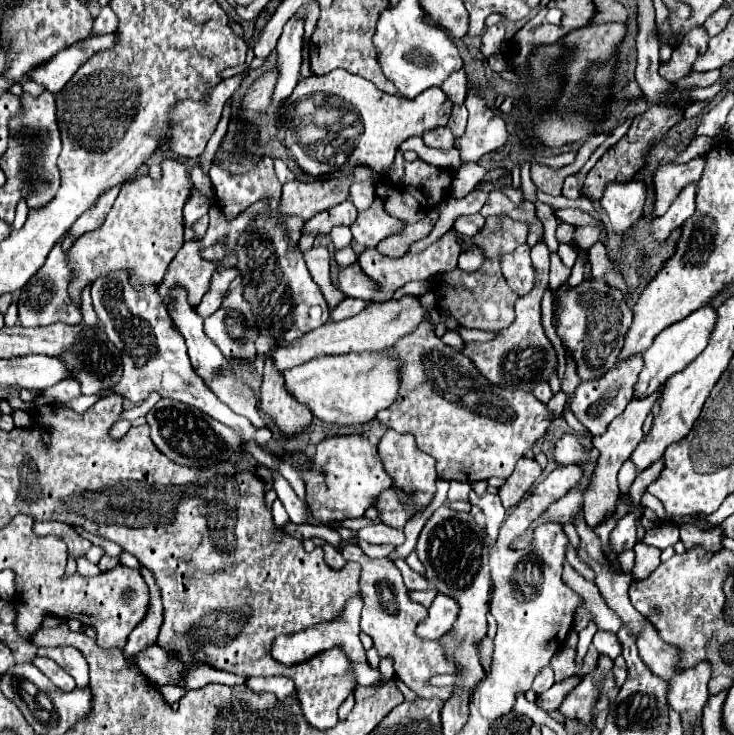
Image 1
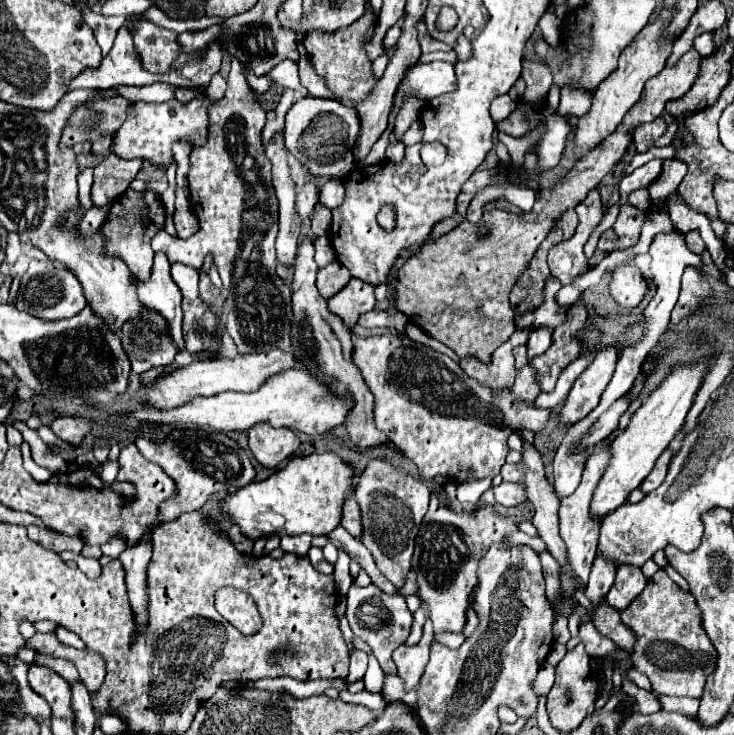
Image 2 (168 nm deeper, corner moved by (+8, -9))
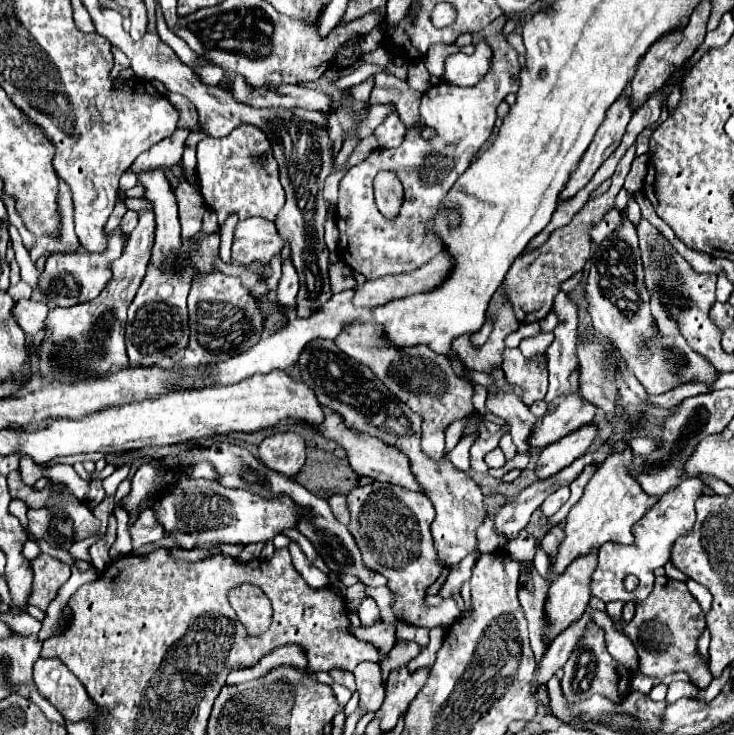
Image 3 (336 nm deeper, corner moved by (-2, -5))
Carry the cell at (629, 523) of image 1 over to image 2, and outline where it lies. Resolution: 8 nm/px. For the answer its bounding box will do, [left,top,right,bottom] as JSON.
[586,553,616,603]

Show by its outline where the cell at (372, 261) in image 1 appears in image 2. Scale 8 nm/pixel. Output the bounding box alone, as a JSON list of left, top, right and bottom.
[328,277,376,327]

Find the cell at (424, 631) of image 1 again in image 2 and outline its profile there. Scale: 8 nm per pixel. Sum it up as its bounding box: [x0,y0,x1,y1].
[392,619,434,691]

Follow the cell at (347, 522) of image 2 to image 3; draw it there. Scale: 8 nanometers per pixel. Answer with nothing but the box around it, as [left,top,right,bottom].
[328,495,350,525]

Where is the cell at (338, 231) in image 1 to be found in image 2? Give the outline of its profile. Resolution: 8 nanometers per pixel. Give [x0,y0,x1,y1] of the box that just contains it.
[319,179,344,210]

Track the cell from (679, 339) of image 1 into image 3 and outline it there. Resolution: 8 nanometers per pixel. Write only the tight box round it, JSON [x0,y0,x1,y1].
[534,425,596,479]

